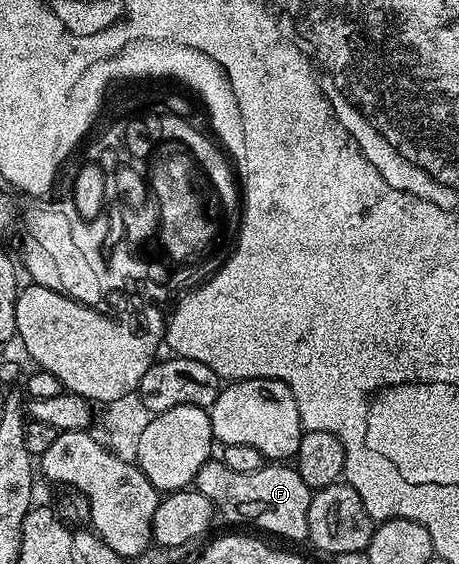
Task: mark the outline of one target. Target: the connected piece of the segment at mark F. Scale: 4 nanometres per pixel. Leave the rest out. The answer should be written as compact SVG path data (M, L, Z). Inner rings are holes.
M209 460L197 472L193 483L201 496L215 505L216 511L231 522L244 522L244 527L267 534L280 534L283 538L307 538L309 504L312 490L301 480L298 470L291 464L264 464L257 472L233 472L222 460Z

